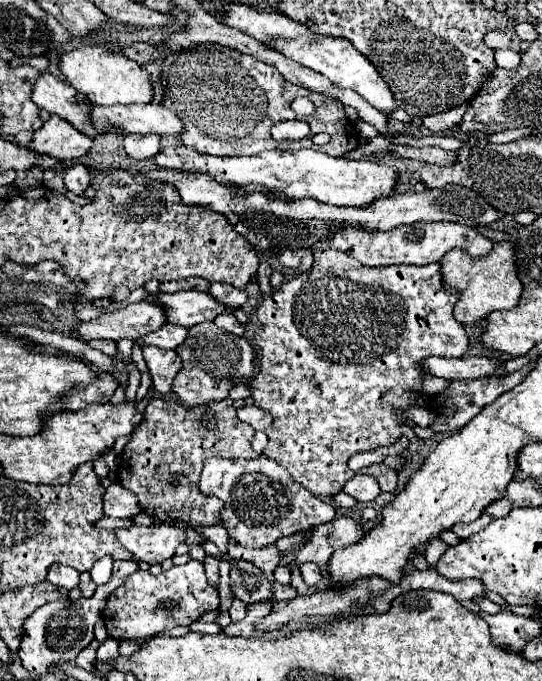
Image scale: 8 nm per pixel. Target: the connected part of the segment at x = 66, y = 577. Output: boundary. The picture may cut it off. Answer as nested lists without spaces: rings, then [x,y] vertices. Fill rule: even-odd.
[[[51,565],[47,573],[47,581],[57,585],[59,589],[73,589],[79,585],[79,573],[65,565]]]

